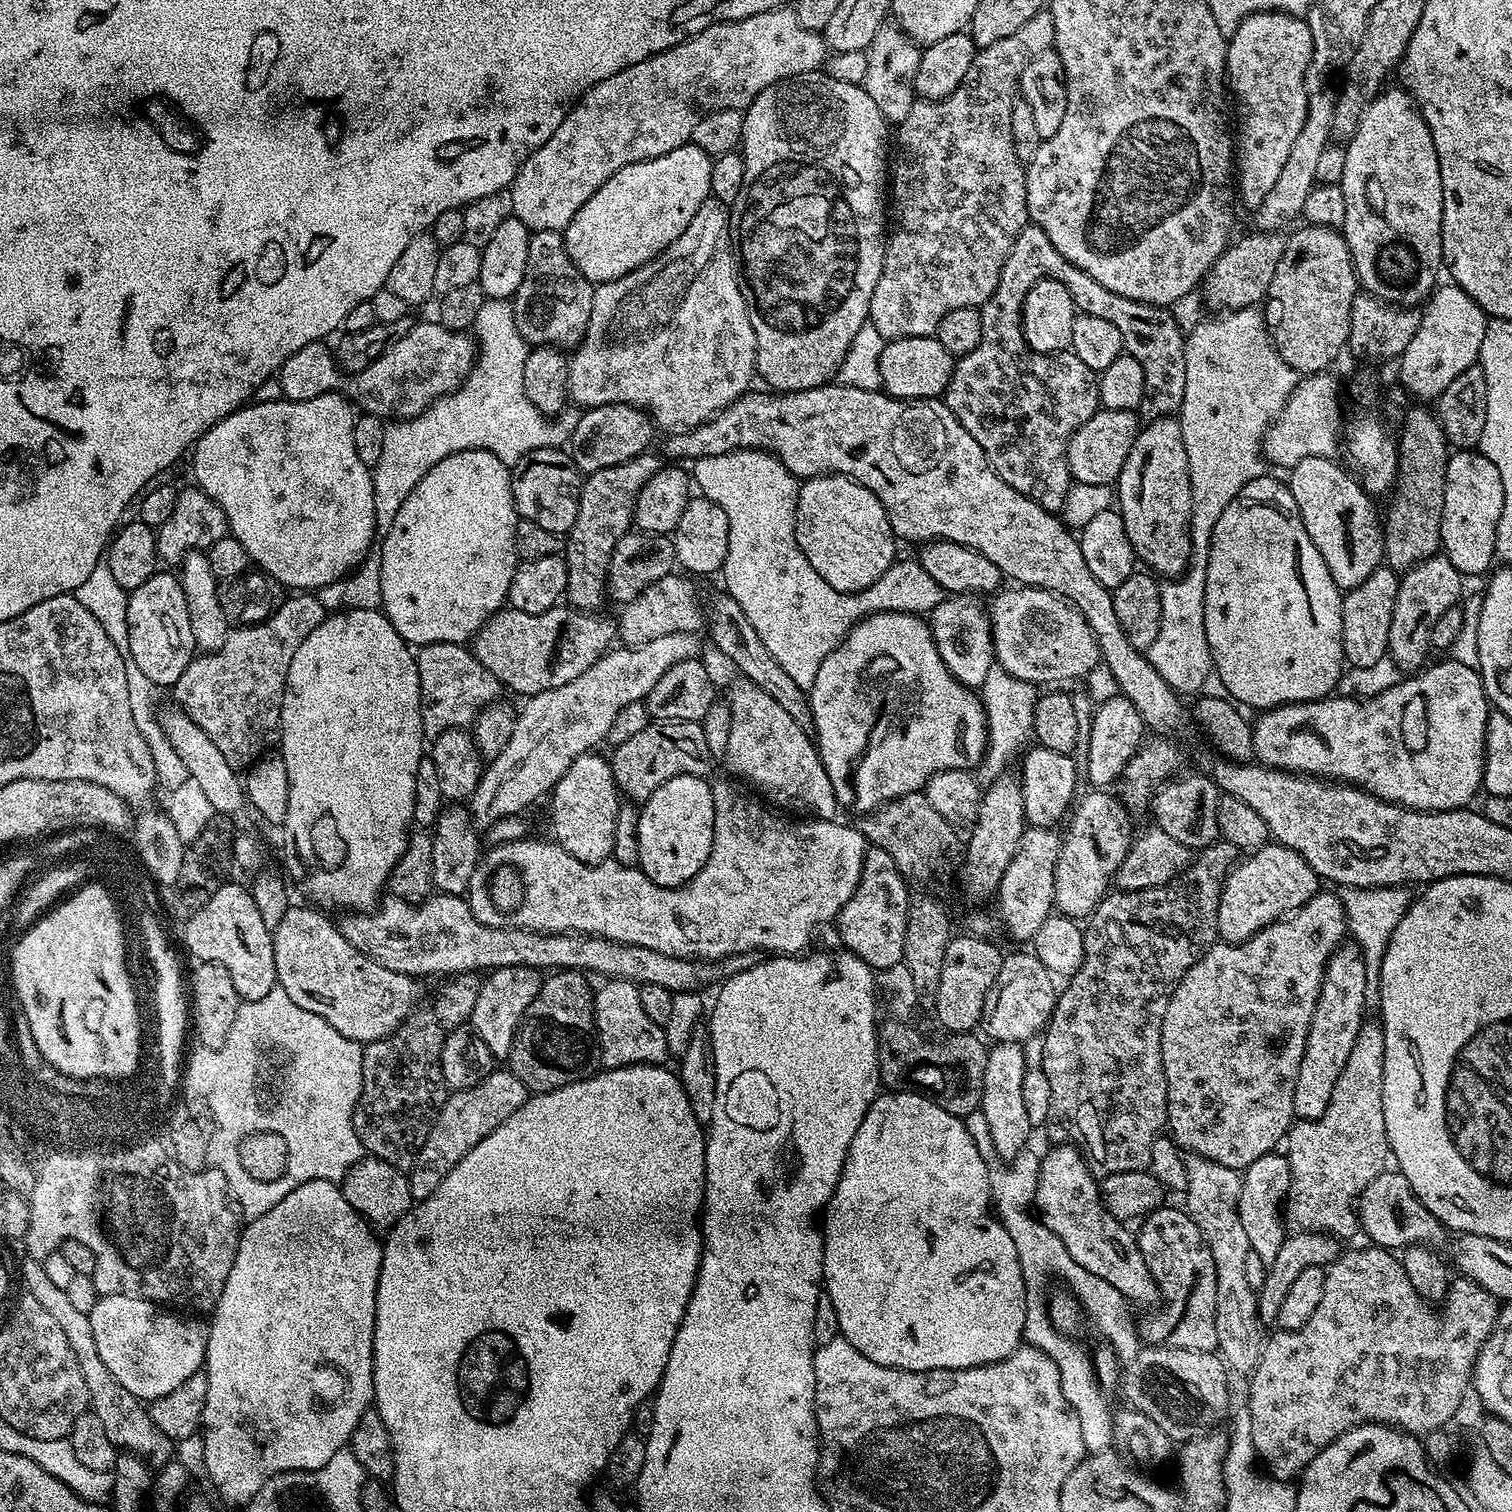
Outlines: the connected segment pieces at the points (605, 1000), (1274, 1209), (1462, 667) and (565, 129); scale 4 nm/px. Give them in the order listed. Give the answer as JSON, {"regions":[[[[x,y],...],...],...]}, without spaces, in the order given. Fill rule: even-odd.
{"regions":[[[[615,978],[601,984],[604,985],[595,989],[592,998],[600,1064],[605,1069],[625,1068],[627,1064],[664,1064],[669,1059],[664,1026],[646,1015],[639,987],[633,981]]],[[[1273,1150],[1258,1158],[1251,1166],[1243,1169],[1238,1194],[1238,1218],[1246,1233],[1249,1249],[1252,1249],[1266,1265],[1278,1258],[1278,1250],[1286,1235],[1286,1201],[1292,1175],[1287,1155]]],[[[1448,658],[1441,662],[1440,668],[1432,667],[1425,667],[1401,679],[1399,684],[1390,686],[1390,690],[1382,690],[1382,694],[1377,696],[1360,699],[1336,694],[1322,700],[1308,700],[1305,704],[1282,704],[1278,708],[1261,711],[1252,724],[1255,759],[1266,768],[1279,768],[1282,772],[1294,772],[1302,776],[1315,776],[1333,782],[1351,784],[1378,797],[1379,800],[1387,800],[1390,804],[1401,804],[1403,808],[1415,808],[1417,812],[1449,812],[1451,808],[1471,805],[1476,791],[1481,791],[1483,782],[1484,743],[1490,713],[1488,695],[1484,692],[1484,684],[1480,681],[1479,671],[1473,665]]],[[[785,6],[770,10],[766,14],[754,14],[750,18],[731,20],[725,24],[711,24],[710,27],[702,30],[692,39],[683,40],[681,44],[675,44],[670,50],[654,54],[634,66],[626,66],[626,70],[618,70],[618,74],[613,74],[611,78],[598,82],[589,92],[584,93],[580,97],[580,101],[566,114],[562,126],[558,126],[558,130],[554,130],[554,134],[550,134],[550,138],[542,146],[538,146],[538,150],[534,150],[534,154],[530,154],[526,158],[526,162],[520,167],[518,174],[513,178],[510,185],[512,215],[517,216],[532,232],[554,230],[563,233],[569,222],[574,218],[574,214],[578,214],[578,210],[582,210],[582,206],[586,206],[586,202],[590,202],[592,195],[610,178],[614,178],[614,174],[618,174],[618,170],[622,170],[634,162],[646,162],[650,158],[670,154],[670,150],[678,150],[678,146],[691,141],[694,126],[698,126],[700,119],[707,115],[708,112],[717,112],[723,108],[747,110],[754,102],[754,98],[758,98],[758,94],[762,94],[762,90],[766,90],[766,86],[774,86],[778,81],[791,76],[817,71],[823,65],[825,59],[826,45],[823,35],[806,30],[806,26],[802,26],[798,22],[795,11],[791,7]]]]}

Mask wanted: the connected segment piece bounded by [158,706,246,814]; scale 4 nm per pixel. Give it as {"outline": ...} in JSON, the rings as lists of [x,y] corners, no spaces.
{"outline":[[[171,707],[164,713],[162,711],[159,713],[158,723],[162,726],[170,746],[174,746],[178,758],[182,758],[183,764],[186,765],[188,778],[199,783],[200,789],[207,795],[213,813],[242,811],[246,808],[246,797],[237,769],[228,765],[226,758],[222,758],[222,750],[218,750],[214,742],[210,742],[208,735],[184,713],[183,708]]]}

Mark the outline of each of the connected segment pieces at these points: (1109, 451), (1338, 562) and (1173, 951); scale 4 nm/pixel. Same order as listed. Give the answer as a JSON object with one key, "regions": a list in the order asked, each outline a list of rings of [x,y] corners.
{"regions":[[[[1100,408],[1068,440],[1067,455],[1071,479],[1075,483],[1115,485],[1141,427],[1135,411]]],[[[1302,458],[1287,473],[1286,483],[1310,534],[1310,542],[1318,546],[1330,578],[1341,590],[1366,582],[1384,560],[1384,530],[1381,517],[1376,516],[1373,497],[1364,491],[1359,479],[1347,467],[1339,468],[1335,459]]],[[[1216,839],[1215,842],[1203,850],[1191,861],[1182,875],[1181,882],[1160,885],[1157,888],[1134,890],[1125,892],[1119,890],[1109,891],[1108,895],[1100,901],[1099,906],[1087,917],[1084,928],[1084,957],[1082,966],[1067,981],[1068,984],[1056,997],[1056,1005],[1048,1025],[1042,1035],[1042,1058],[1039,1067],[1043,1068],[1046,1079],[1050,1082],[1050,1106],[1052,1116],[1060,1120],[1076,1120],[1076,1132],[1084,1139],[1088,1147],[1091,1163],[1101,1168],[1101,1173],[1110,1172],[1142,1172],[1150,1165],[1150,1150],[1154,1146],[1157,1136],[1165,1131],[1168,1119],[1168,1091],[1166,1090],[1166,1074],[1162,1066],[1162,1018],[1166,1018],[1166,1006],[1170,1006],[1170,998],[1178,986],[1178,982],[1204,956],[1204,952],[1211,948],[1218,940],[1218,906],[1220,905],[1220,889],[1222,881],[1228,877],[1234,865],[1241,859],[1241,849],[1234,847],[1230,842]]]]}

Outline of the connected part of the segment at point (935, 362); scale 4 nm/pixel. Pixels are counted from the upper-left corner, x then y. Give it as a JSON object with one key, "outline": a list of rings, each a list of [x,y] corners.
{"outline":[[[933,336],[887,341],[879,359],[881,387],[896,399],[937,399],[949,386],[955,361],[955,357]]]}

